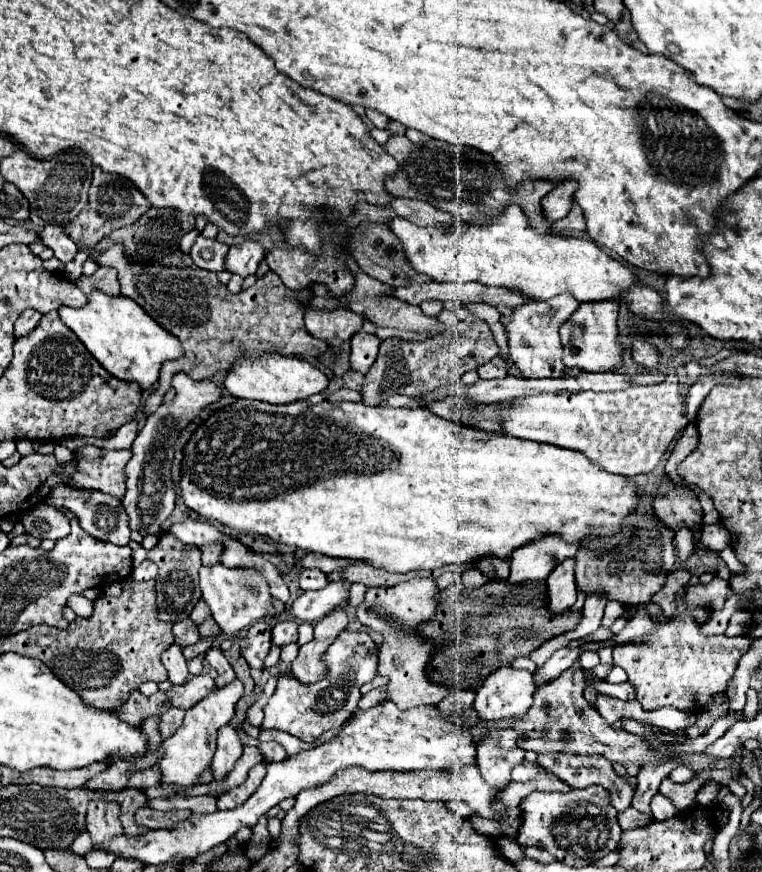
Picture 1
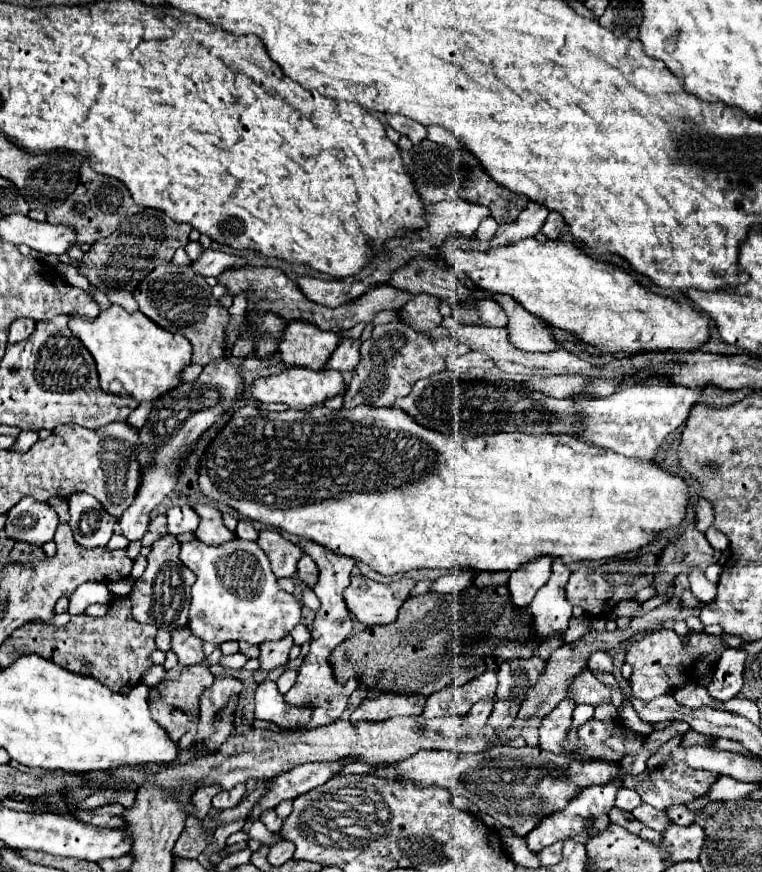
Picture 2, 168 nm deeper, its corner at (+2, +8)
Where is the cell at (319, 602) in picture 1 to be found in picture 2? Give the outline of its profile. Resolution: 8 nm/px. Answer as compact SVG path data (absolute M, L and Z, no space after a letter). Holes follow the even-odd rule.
M234 537L222 545L206 545L200 539L180 543L180 561L198 577L192 585L192 603L190 603L190 619L188 627L192 635L202 641L210 641L220 645L224 641L246 641L250 645L274 643L290 635L290 631L300 623L300 603L294 595L282 591L276 585L276 577L272 573L268 557L260 551L254 541L244 541Z

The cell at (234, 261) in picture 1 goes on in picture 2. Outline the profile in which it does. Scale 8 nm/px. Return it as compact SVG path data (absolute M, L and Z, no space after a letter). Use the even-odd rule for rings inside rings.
M206 249L196 261L192 261L192 269L202 277L216 277L220 275L220 271L228 267L240 267L240 265L244 265L240 257L226 255L216 249Z

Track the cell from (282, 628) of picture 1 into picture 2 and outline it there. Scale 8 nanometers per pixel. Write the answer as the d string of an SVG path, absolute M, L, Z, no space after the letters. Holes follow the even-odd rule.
M292 637L282 639L280 643L264 643L260 645L260 669L258 671L272 671L280 665L288 663L288 651L292 647Z

